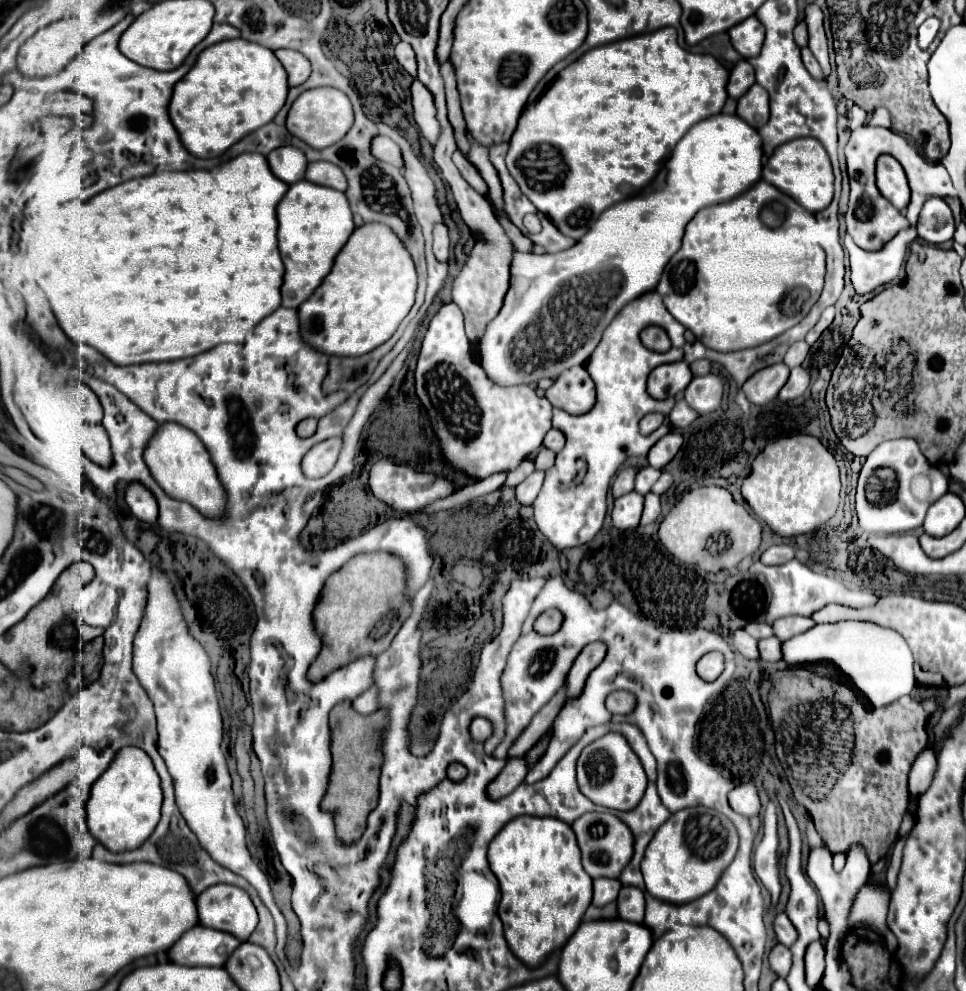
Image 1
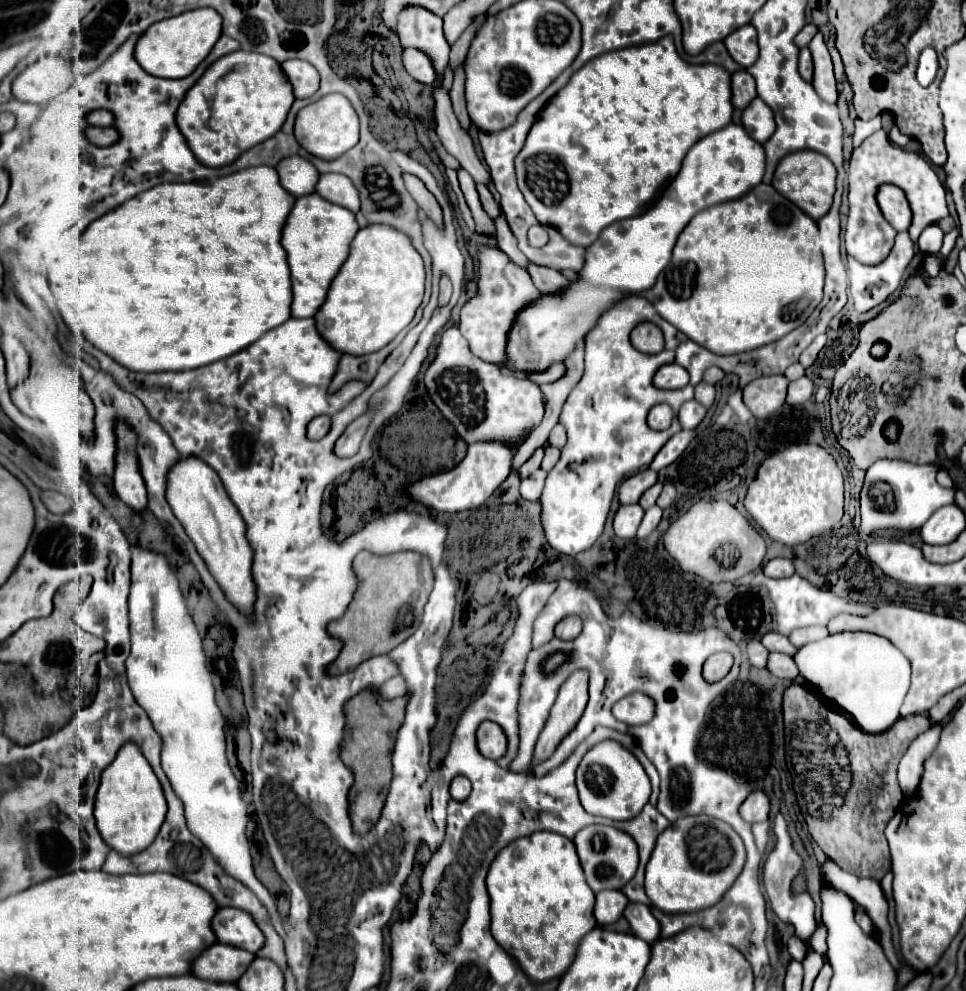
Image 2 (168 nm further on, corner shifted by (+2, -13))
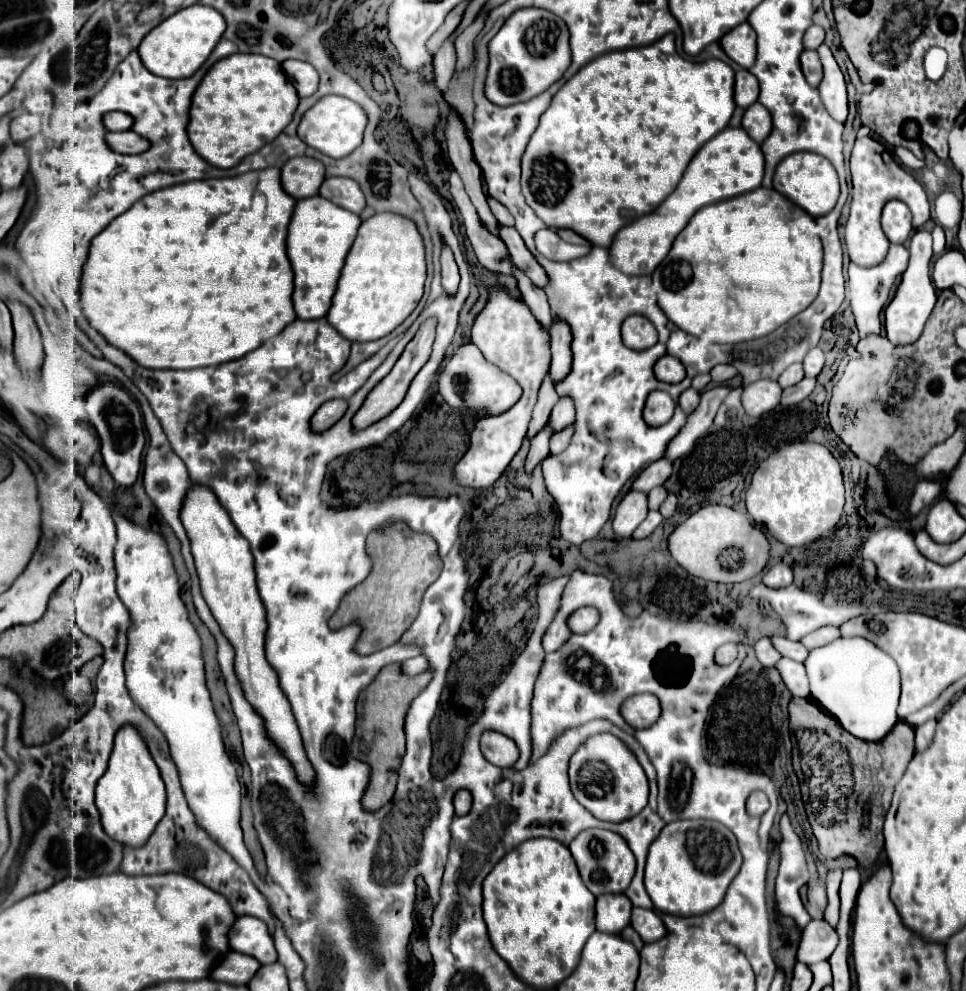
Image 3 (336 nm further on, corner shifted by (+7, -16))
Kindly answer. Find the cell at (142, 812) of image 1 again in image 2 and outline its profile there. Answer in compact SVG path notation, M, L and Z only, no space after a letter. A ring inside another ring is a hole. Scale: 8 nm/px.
M124 743L116 759L102 773L94 817L104 841L122 855L144 851L156 839L166 817L166 799L156 773L136 743Z

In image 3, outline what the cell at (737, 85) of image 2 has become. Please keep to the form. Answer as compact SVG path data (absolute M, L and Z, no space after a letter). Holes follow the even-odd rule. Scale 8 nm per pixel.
M739 70L735 74L735 104L739 108L747 108L757 100L757 96L759 96L757 78L747 70Z

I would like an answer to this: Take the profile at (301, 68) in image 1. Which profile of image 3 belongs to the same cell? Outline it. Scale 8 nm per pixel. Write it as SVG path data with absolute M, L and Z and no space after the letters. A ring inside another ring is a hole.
M285 60L281 64L281 68L287 74L287 78L293 82L299 98L311 96L317 90L319 76L317 76L317 70L311 64L301 62L301 60Z

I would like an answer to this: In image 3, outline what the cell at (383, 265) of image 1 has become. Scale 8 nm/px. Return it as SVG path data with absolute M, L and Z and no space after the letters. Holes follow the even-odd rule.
M391 212L375 214L359 226L357 238L347 254L345 266L341 270L337 290L333 294L333 304L327 312L327 322L349 342L371 342L391 334L417 306L423 296L425 284L425 248L421 234L409 218L395 216Z

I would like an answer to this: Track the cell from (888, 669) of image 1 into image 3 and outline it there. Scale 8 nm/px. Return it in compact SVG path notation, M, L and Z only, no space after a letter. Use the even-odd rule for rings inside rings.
M837 638L809 650L803 664L811 682L811 696L835 716L849 734L877 742L899 722L895 710L901 692L901 672L897 662L873 642L865 638Z

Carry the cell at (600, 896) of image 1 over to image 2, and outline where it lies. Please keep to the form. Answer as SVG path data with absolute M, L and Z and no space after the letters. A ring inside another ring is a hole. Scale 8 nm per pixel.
M602 890L598 892L596 907L594 907L596 921L600 925L616 923L622 917L626 905L628 905L628 897L621 890Z

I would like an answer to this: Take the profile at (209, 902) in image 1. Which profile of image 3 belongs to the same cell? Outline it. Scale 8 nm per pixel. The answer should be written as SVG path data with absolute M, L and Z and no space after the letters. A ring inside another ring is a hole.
M237 916L229 930L229 948L241 954L257 958L261 964L277 960L273 938L267 932L267 924L253 916Z

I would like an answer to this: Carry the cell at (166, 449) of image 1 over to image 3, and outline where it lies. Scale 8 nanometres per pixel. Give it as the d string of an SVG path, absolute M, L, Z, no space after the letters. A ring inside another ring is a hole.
M191 484L189 494L185 494L185 504L181 508L181 522L191 542L191 554L201 580L203 598L211 608L211 614L219 622L223 634L235 648L235 672L237 678L241 680L245 696L253 704L253 708L265 718L265 728L269 736L293 762L297 776L305 784L311 784L313 768L305 758L305 750L301 744L295 718L291 714L291 706L279 688L275 670L269 666L265 658L263 642L265 642L267 620L265 620L265 608L261 604L255 586L255 570L253 570L253 556L249 550L249 542L235 530L229 512L221 506L211 488L205 488L201 484Z

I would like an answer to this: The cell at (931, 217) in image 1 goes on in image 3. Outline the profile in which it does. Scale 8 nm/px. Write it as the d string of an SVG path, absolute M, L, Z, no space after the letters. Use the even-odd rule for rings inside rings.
M917 230L911 238L909 250L911 250L909 268L905 270L905 274L901 278L901 284L897 288L893 302L885 310L885 330L887 330L887 338L893 344L913 344L921 336L923 324L929 318L929 314L935 306L935 300L937 300L937 296L935 296L937 290L935 290L935 286L931 286L931 276L929 276L929 260L933 256L931 234L925 230Z

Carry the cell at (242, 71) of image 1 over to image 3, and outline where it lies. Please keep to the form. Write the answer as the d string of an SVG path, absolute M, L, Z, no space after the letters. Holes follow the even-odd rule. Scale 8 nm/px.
M237 52L213 64L211 70L201 80L191 100L187 134L189 134L189 140L195 152L201 154L201 158L207 164L215 168L233 168L247 154L253 154L259 148L263 148L267 142L275 140L285 130L285 126L291 122L293 112L297 110L297 104L299 104L297 90L293 88L289 78L283 74L279 62L275 62L273 58L261 56L261 54L239 54Z

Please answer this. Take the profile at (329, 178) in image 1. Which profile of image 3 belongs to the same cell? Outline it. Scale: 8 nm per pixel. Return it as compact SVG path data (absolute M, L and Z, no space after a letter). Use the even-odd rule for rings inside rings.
M325 178L319 194L355 214L359 214L365 208L365 196L361 194L357 182L351 178Z

